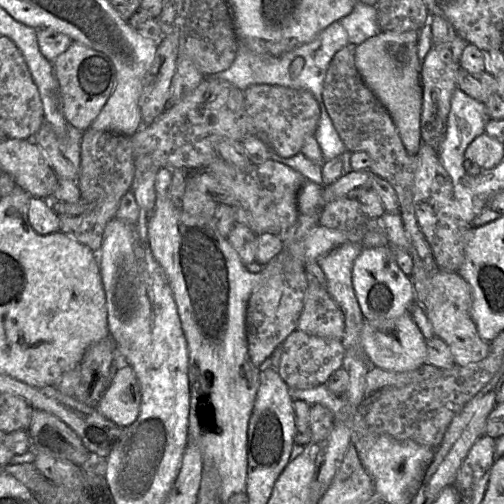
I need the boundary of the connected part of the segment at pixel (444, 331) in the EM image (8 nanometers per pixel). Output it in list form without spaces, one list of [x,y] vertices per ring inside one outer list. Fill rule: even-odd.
[[[438,269],[431,280],[425,312],[432,324],[434,335],[449,346],[456,365],[477,363],[488,355],[490,343],[479,336],[471,316],[471,307],[472,293],[468,283],[458,273]]]

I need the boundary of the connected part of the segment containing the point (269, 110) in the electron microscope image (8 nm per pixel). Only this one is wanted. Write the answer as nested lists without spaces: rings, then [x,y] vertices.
[[[256,84],[244,89],[245,109],[252,119],[256,132],[265,133],[276,154],[284,158],[302,151],[305,140],[315,134],[320,106],[307,90],[298,90],[279,85]]]

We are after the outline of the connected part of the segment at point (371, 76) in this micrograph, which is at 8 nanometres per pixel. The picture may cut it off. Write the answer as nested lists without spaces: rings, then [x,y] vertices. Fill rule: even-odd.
[[[420,30],[380,32],[356,48],[355,64],[363,82],[388,110],[409,154],[417,154],[422,144],[421,115],[423,88],[422,61],[418,57]]]

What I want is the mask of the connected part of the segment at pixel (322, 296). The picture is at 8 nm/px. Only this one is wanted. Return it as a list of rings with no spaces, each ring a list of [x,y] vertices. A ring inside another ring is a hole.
[[[309,283],[297,330],[323,338],[343,339],[344,314],[326,287]]]

